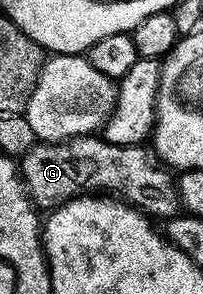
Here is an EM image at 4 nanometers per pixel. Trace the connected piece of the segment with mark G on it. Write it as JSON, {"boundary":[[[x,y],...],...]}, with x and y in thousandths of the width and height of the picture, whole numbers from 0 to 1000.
{"boundary":[[[478,456],[399,459],[384,473],[330,473],[320,486],[187,480],[138,524],[103,531],[99,565],[148,680],[192,711],[261,711],[384,663],[517,656],[778,752],[847,745],[867,728],[862,599],[719,493],[552,493]]]}

